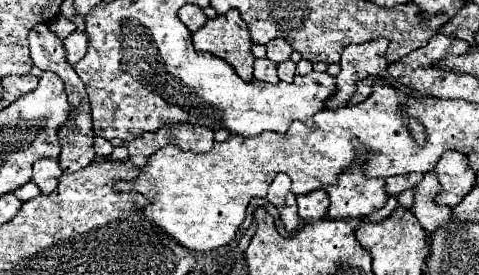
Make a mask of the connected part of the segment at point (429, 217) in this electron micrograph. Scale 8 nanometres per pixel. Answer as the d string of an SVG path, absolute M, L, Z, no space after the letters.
M434 172L426 174L424 180L416 186L416 202L414 202L412 212L422 224L422 228L426 230L426 234L434 232L442 224L448 224L448 218L452 214L450 208L434 204L434 194L438 192L440 192L440 186Z

